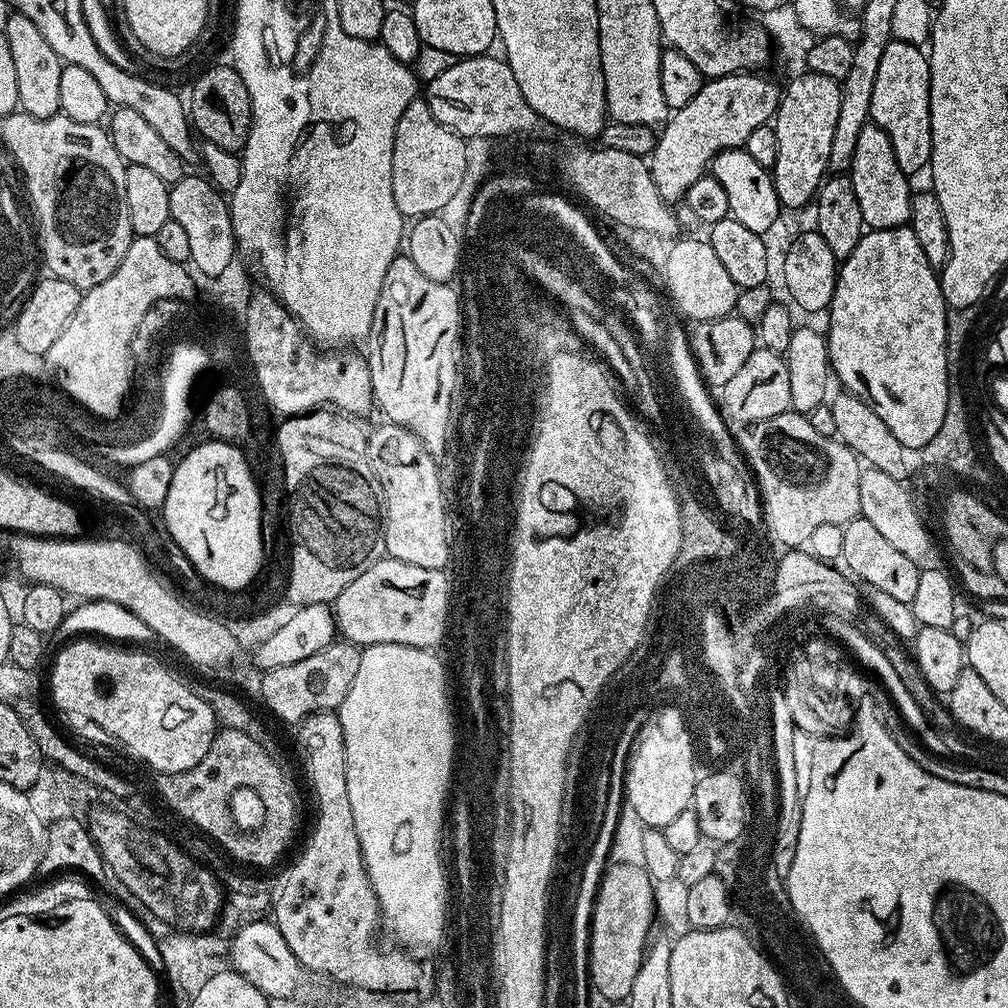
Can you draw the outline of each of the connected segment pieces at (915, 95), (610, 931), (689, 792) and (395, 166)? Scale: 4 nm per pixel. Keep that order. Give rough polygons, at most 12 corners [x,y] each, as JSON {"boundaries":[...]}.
{"boundaries":[[[890,41],[870,120],[906,174],[932,163],[930,66]],[[639,863],[600,879],[590,984],[627,1001],[656,916]],[[681,709],[639,725],[623,780],[642,824],[661,830],[698,779]],[[424,98],[398,118],[392,193],[401,216],[457,199],[464,139]]]}

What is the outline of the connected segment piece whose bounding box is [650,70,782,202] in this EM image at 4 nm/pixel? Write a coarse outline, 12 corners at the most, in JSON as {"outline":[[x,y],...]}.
{"outline":[[756,70],[705,79],[669,115],[654,186],[683,201],[712,159],[775,117],[782,88]]}

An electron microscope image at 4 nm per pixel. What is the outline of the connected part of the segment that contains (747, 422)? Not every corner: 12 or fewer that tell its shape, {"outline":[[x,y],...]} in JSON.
{"outline":[[758,346],[718,392],[733,425],[789,411],[784,356]]}

